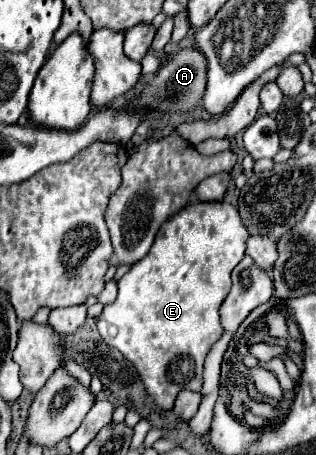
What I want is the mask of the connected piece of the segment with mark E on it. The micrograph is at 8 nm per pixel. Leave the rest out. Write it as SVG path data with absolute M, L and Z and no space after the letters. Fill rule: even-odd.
M196 202L182 208L172 220L162 224L148 256L136 262L118 280L118 298L104 306L102 314L96 318L102 340L108 346L118 348L136 366L146 392L162 410L172 410L180 390L202 390L204 358L212 344L224 334L218 310L232 286L230 272L246 254L248 236L250 234L238 216L238 210L228 202Z

